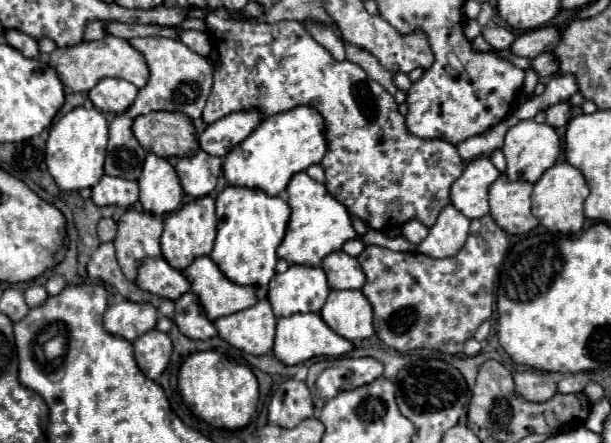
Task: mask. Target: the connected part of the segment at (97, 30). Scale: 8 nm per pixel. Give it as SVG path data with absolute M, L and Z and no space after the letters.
M92 21L92 23L88 23L88 25L86 25L86 35L84 35L84 39L86 39L86 41L96 41L96 39L106 37L106 35L108 35L106 25L104 25L104 23L100 23L100 21Z

